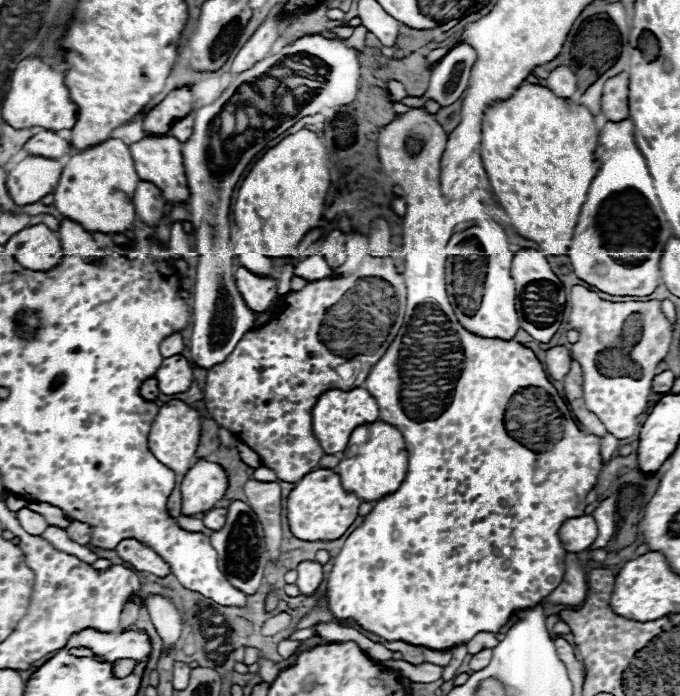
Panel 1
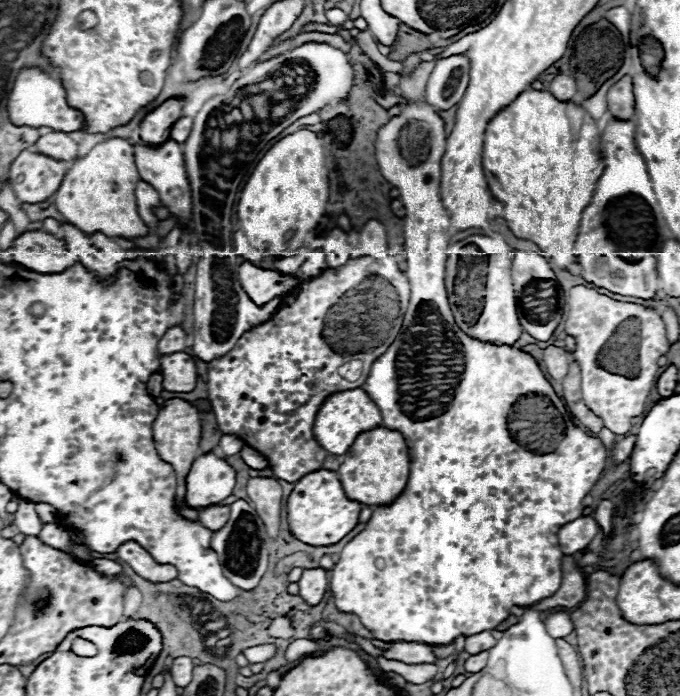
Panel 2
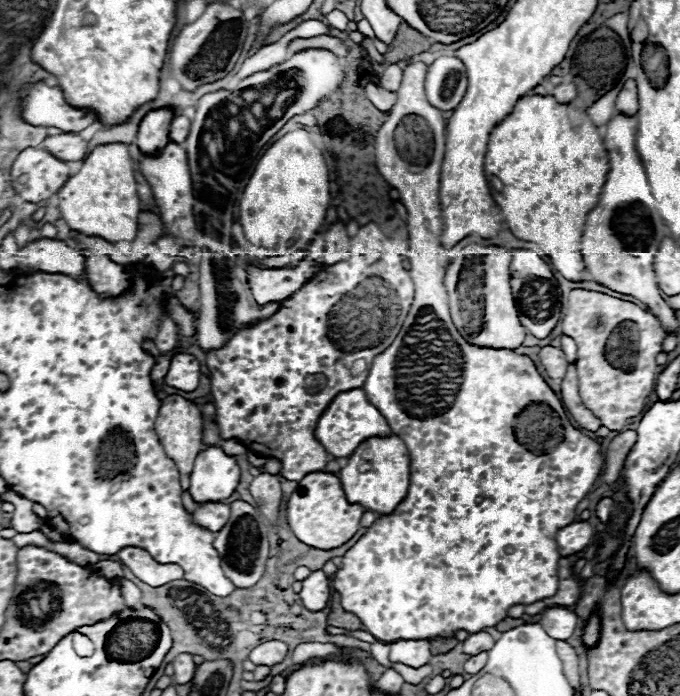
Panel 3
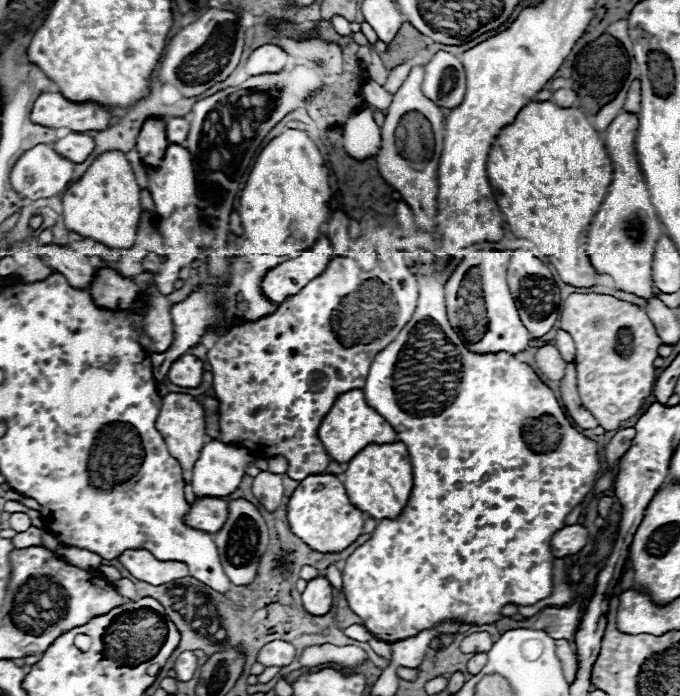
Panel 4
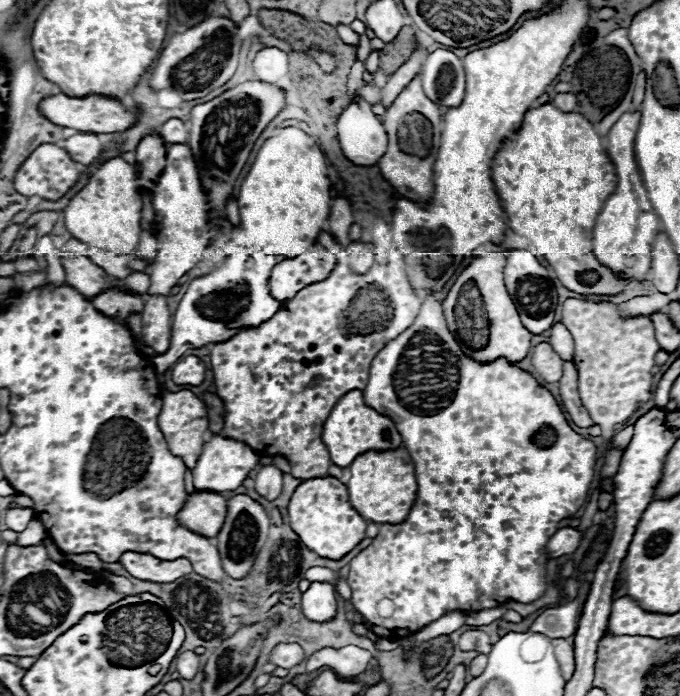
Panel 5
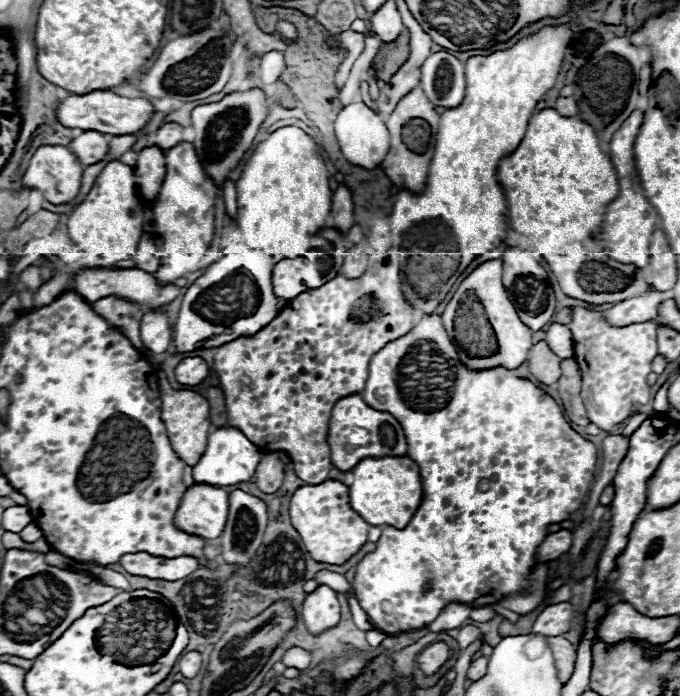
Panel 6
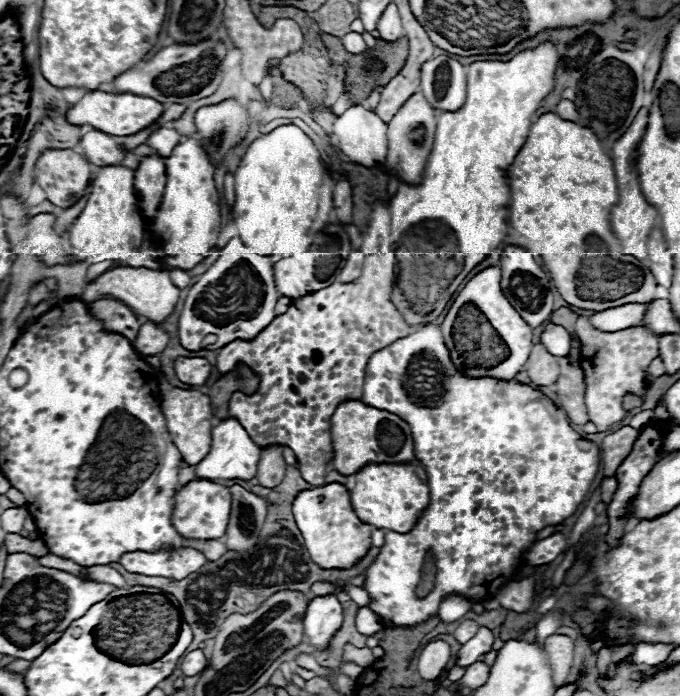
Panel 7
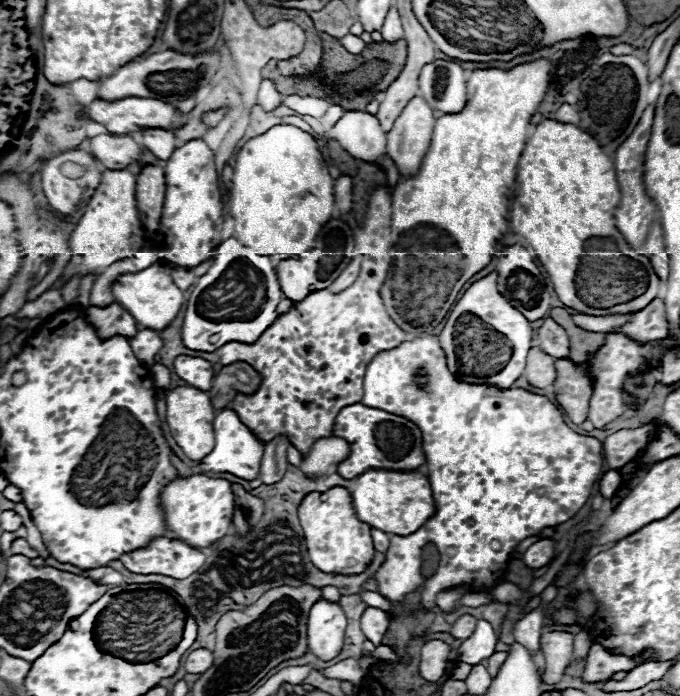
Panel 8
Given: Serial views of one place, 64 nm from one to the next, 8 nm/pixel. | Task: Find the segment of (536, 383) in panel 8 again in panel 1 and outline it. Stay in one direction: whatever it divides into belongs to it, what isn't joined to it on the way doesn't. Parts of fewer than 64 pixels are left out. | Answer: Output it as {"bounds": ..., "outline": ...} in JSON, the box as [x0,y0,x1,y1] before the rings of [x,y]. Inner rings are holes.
{"bounds":[544,346,572,380],"outline":[[[554,346],[550,350],[546,350],[546,360],[544,360],[544,370],[550,378],[554,380],[562,380],[572,364],[572,356],[568,352],[568,348],[564,346]]]}

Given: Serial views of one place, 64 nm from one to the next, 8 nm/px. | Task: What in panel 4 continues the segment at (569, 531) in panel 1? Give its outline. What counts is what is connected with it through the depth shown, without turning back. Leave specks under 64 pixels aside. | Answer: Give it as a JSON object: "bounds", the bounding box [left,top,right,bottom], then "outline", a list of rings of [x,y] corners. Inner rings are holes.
{"bounds":[552,524,588,558],"outline":[[[574,524],[574,526],[564,526],[562,530],[558,530],[554,536],[552,536],[552,554],[556,558],[562,558],[562,556],[570,556],[570,554],[576,554],[578,550],[584,548],[588,540],[588,530],[580,524]]]}

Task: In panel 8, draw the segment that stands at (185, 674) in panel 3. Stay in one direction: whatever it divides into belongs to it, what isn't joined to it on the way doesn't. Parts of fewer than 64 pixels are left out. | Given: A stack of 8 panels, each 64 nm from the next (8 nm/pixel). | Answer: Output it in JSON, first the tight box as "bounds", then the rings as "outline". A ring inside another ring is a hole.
{"bounds":[184,648,214,674],"outline":[[[198,648],[188,654],[184,666],[186,666],[186,672],[190,674],[202,674],[212,666],[212,662],[214,662],[214,652],[206,648]]]}

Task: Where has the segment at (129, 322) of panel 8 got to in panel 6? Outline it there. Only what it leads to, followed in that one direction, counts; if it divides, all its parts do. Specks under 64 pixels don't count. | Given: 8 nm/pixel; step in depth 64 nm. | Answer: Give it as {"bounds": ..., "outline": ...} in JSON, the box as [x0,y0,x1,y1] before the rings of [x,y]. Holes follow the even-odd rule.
{"bounds":[90,296,144,348],"outline":[[[106,296],[106,298],[100,298],[96,302],[90,304],[92,310],[102,316],[110,326],[122,330],[128,340],[134,344],[134,348],[142,348],[142,342],[140,342],[140,320],[144,316],[144,310],[128,300],[122,300],[122,298],[116,298],[116,296]]]}

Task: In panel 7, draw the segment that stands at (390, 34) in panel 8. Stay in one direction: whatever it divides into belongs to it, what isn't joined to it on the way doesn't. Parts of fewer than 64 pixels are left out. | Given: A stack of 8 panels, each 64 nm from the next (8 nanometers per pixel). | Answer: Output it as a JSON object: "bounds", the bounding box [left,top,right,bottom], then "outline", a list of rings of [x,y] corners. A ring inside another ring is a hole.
{"bounds":[376,4,404,40],"outline":[[[388,4],[388,8],[384,10],[384,14],[382,14],[376,30],[380,32],[382,40],[398,40],[400,36],[404,36],[396,4]]]}

